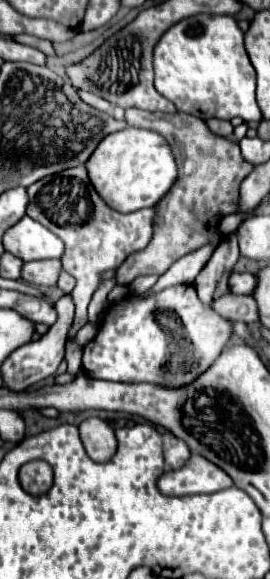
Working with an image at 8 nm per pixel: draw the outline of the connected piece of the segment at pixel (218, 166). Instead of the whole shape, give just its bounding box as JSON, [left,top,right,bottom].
[117,108,253,286]

